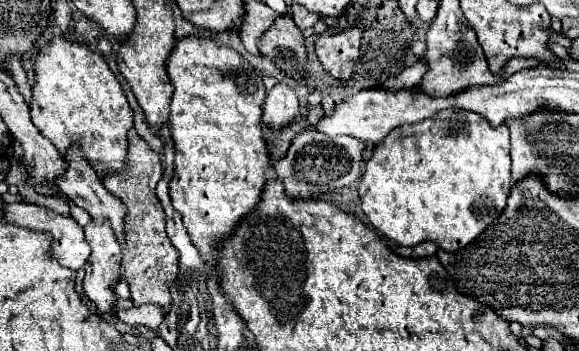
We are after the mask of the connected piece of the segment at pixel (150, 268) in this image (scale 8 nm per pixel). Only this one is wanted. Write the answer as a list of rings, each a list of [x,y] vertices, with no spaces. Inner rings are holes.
[[[134,128],[128,132],[128,154],[124,158],[124,164],[126,164],[126,168],[122,172],[108,172],[102,182],[106,184],[106,188],[112,194],[116,194],[120,198],[127,208],[126,218],[124,218],[124,244],[120,244],[120,248],[122,248],[122,278],[130,286],[130,298],[132,298],[134,306],[142,306],[142,304],[146,304],[146,298],[148,298],[148,284],[172,284],[176,280],[178,256],[174,256],[174,248],[172,248],[168,234],[164,230],[164,212],[162,212],[158,198],[154,196],[154,188],[156,188],[158,180],[162,178],[160,156],[154,150],[150,150],[150,146],[136,134]]]

